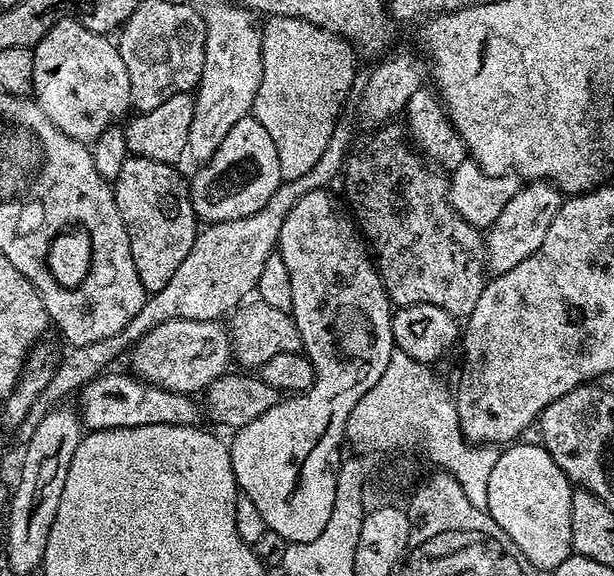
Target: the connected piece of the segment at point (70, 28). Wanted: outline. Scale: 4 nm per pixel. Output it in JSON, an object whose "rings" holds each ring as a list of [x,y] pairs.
{"rings":[[[65,19],[50,27],[50,31],[46,31],[43,39],[32,49],[34,100],[46,115],[46,119],[50,119],[50,123],[54,123],[58,131],[70,135],[70,139],[75,141],[96,142],[107,128],[123,122],[132,109],[130,74],[126,71],[126,63],[122,63],[119,48],[108,41],[111,40],[105,34],[95,33],[82,27],[77,21]]]}

